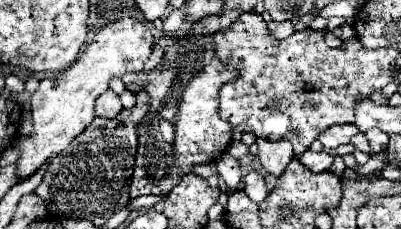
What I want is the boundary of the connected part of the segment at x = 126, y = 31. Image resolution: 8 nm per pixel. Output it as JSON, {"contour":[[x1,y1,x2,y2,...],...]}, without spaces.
{"contour":[[132,17,112,19,102,27,88,23,88,39,84,49,80,49,80,57,76,57,68,71,44,77,32,95,34,133,16,143,16,149,20,151,16,161,18,181,34,175,48,159,62,153,70,141,84,131,96,117,94,101,102,91,108,89,108,81,112,77,122,77,128,71,142,71,152,55,152,47,154,39,150,39,150,29,146,23,140,23]]}

